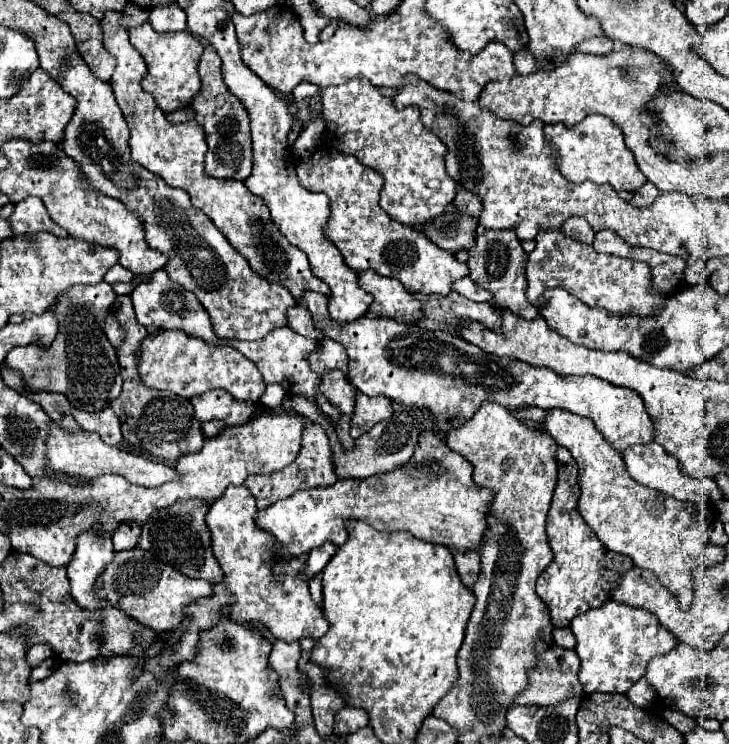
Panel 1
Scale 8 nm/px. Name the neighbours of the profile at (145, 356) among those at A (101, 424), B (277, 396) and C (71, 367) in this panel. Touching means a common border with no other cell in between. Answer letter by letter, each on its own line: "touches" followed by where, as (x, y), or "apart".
A: apart
B: touches (262, 394)
C: apart

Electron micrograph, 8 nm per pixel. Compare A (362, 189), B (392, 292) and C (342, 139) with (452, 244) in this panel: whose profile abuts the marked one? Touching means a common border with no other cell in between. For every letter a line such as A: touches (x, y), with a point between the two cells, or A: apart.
A: touches (434, 244)
B: apart
C: touches (436, 216)

